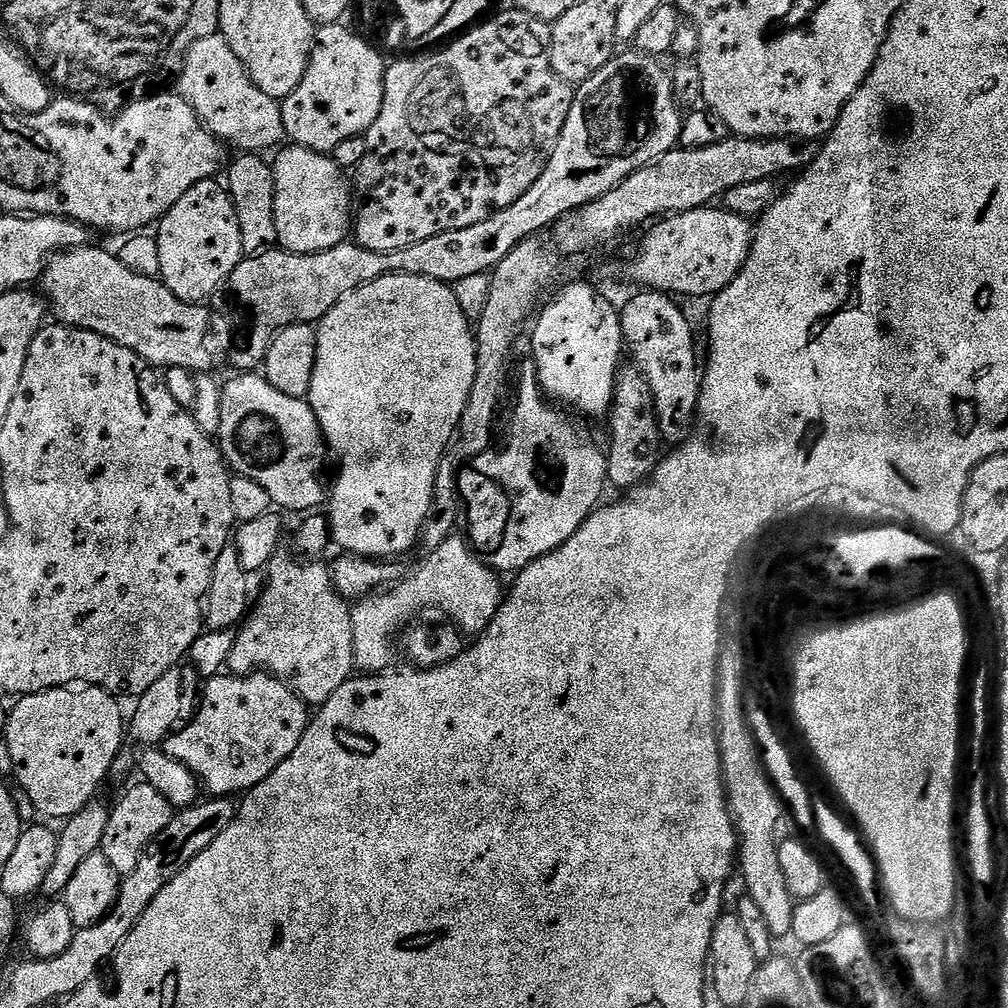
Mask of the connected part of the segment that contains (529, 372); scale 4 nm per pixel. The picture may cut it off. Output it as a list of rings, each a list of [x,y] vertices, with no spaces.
[[[528,362],[520,372],[516,405],[512,408],[512,421],[508,424],[504,445],[482,453],[461,471],[460,499],[466,513],[466,524],[468,520],[466,539],[473,552],[497,573],[515,574],[530,562],[558,551],[605,499],[604,488],[609,487],[605,449],[592,441],[591,434],[582,425],[575,424],[559,411],[563,412],[553,406],[540,389],[535,363]]]

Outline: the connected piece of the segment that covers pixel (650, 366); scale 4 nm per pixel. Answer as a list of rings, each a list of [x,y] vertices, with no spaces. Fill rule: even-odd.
[[[640,290],[628,305],[619,311],[627,355],[632,355],[631,363],[639,368],[646,382],[650,382],[661,437],[667,443],[669,440],[669,445],[672,446],[679,444],[689,435],[694,423],[702,379],[701,369],[696,369],[696,340],[692,337],[692,324],[688,321],[687,314],[675,302],[677,303],[667,292]]]

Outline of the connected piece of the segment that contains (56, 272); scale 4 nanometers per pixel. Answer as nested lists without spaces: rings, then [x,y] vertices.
[[[72,248],[69,252],[61,252],[48,261],[42,275],[43,295],[50,305],[57,321],[73,328],[85,328],[94,334],[102,334],[141,356],[147,364],[157,370],[164,368],[192,368],[193,373],[207,372],[213,366],[212,356],[204,347],[210,336],[210,312],[199,304],[182,302],[165,286],[163,280],[155,276],[134,274],[122,261],[119,255],[107,252],[104,248]]]

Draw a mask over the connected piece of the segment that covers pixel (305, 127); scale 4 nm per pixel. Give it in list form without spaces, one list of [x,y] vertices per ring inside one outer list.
[[[337,22],[321,24],[316,28],[306,74],[296,89],[282,101],[284,135],[293,145],[330,154],[338,142],[363,136],[382,110],[386,60],[358,33],[344,26]]]

